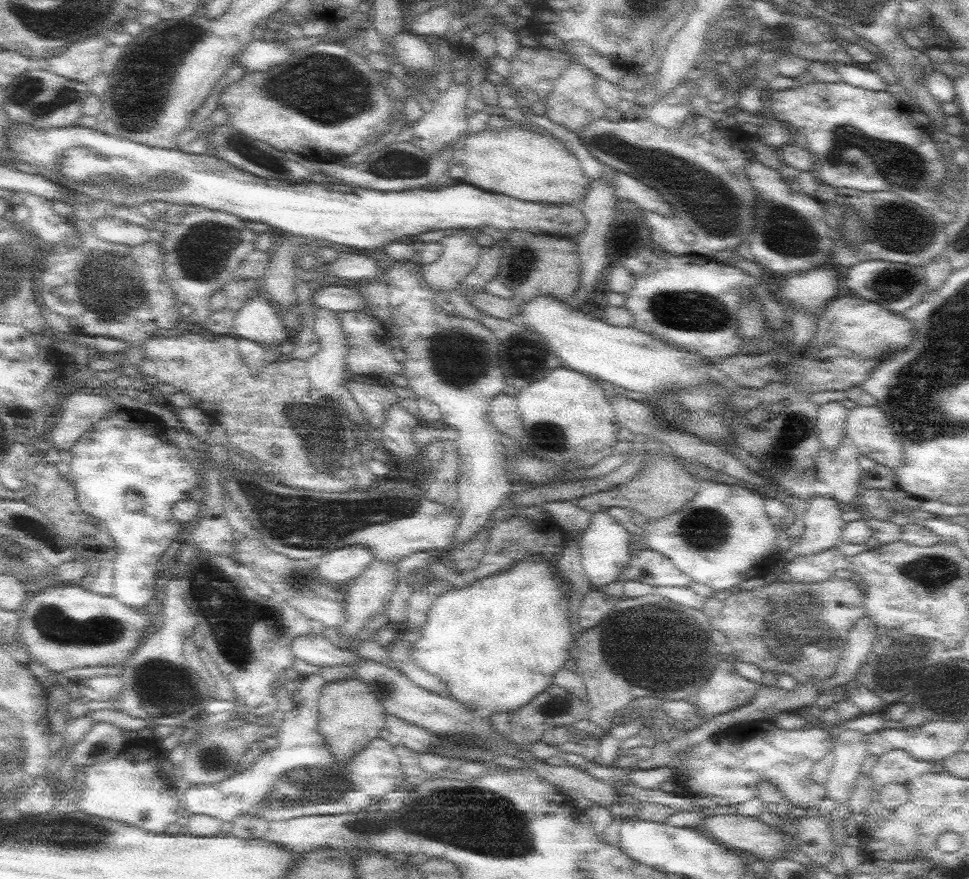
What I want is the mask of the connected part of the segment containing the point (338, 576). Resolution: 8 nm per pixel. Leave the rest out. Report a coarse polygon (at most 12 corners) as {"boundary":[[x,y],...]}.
{"boundary":[[353,544],[326,554],[318,571],[333,586],[367,571],[374,554]]}

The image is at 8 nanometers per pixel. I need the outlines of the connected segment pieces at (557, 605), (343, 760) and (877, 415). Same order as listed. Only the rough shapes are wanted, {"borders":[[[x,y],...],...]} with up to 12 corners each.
{"borders":[[[534,554],[449,590],[415,661],[515,713],[570,661],[567,588]],[[357,675],[327,682],[320,732],[344,766],[388,715]],[[880,406],[850,410],[845,434],[859,453],[902,468],[904,443]]]}

